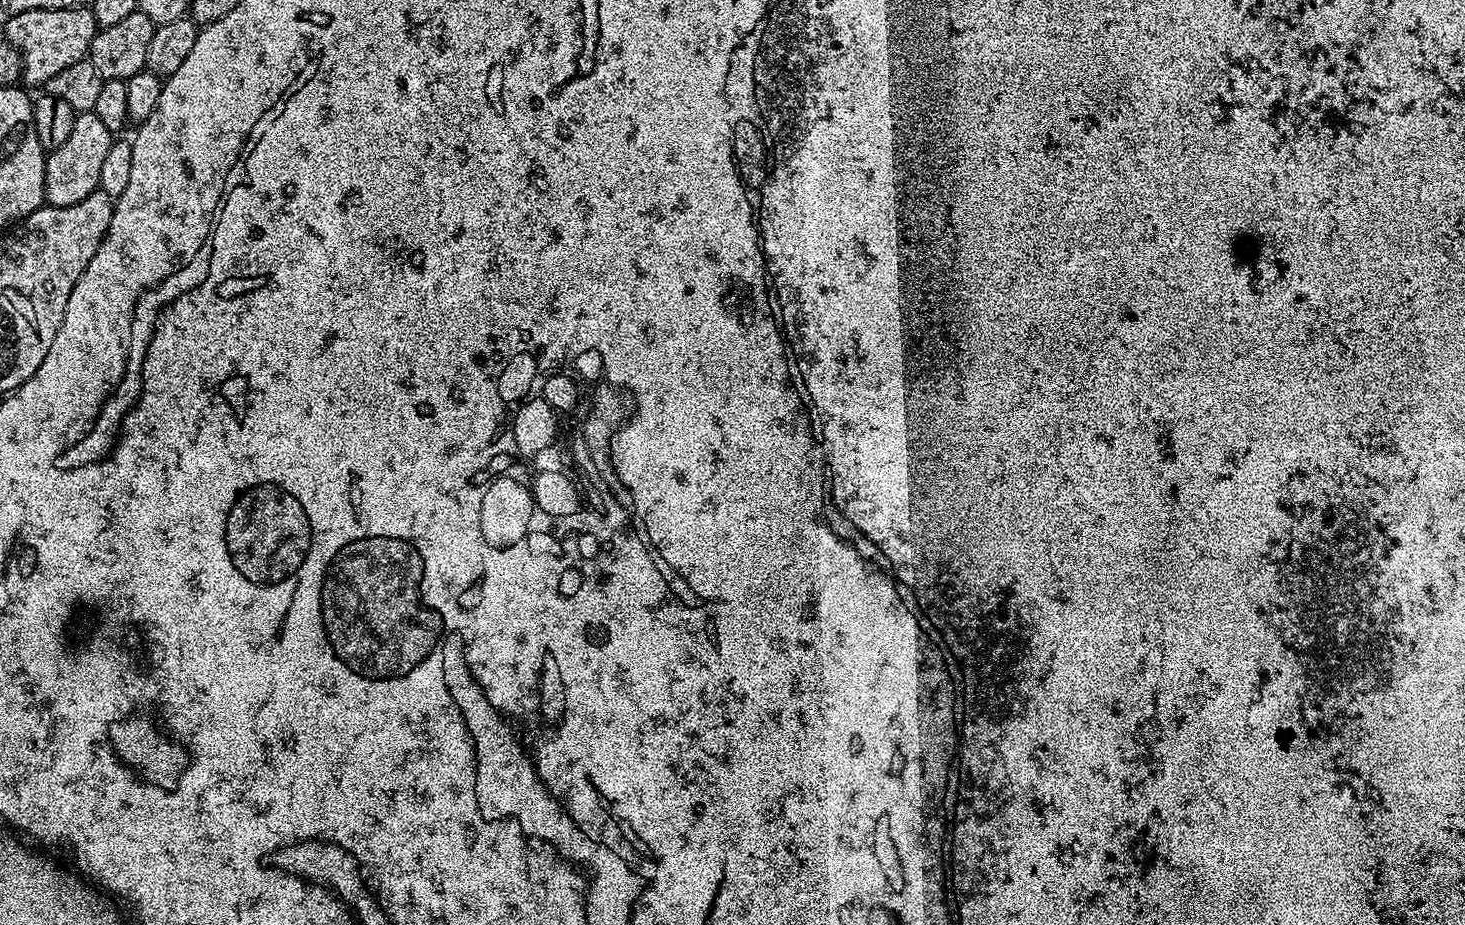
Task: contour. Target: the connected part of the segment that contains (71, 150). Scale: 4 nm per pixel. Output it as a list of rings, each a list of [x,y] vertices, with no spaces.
[[[93,110],[81,112],[74,122],[70,138],[62,146],[51,149],[46,156],[46,174],[44,175],[44,198],[51,207],[74,206],[82,198],[97,191],[100,186],[98,173],[102,170],[102,161],[110,151],[114,134],[106,130],[102,118]]]

